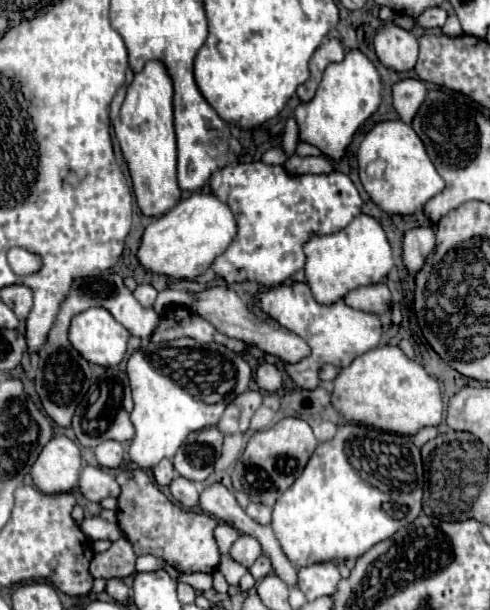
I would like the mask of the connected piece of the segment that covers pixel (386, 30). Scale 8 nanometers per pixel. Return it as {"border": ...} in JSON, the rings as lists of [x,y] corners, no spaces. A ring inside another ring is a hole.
{"border":[[[386,22],[374,34],[374,50],[384,66],[410,72],[418,60],[418,38],[394,22]]]}

